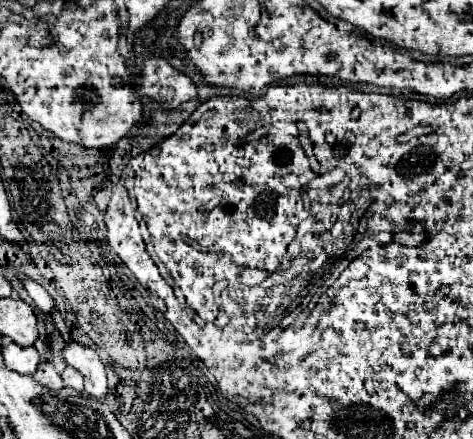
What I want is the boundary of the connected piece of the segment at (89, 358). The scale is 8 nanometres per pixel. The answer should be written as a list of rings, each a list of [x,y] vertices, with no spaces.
[[[76,340],[64,342],[64,360],[84,376],[84,392],[92,398],[104,398],[110,390],[106,384],[106,372],[100,356],[90,346],[78,344]]]

